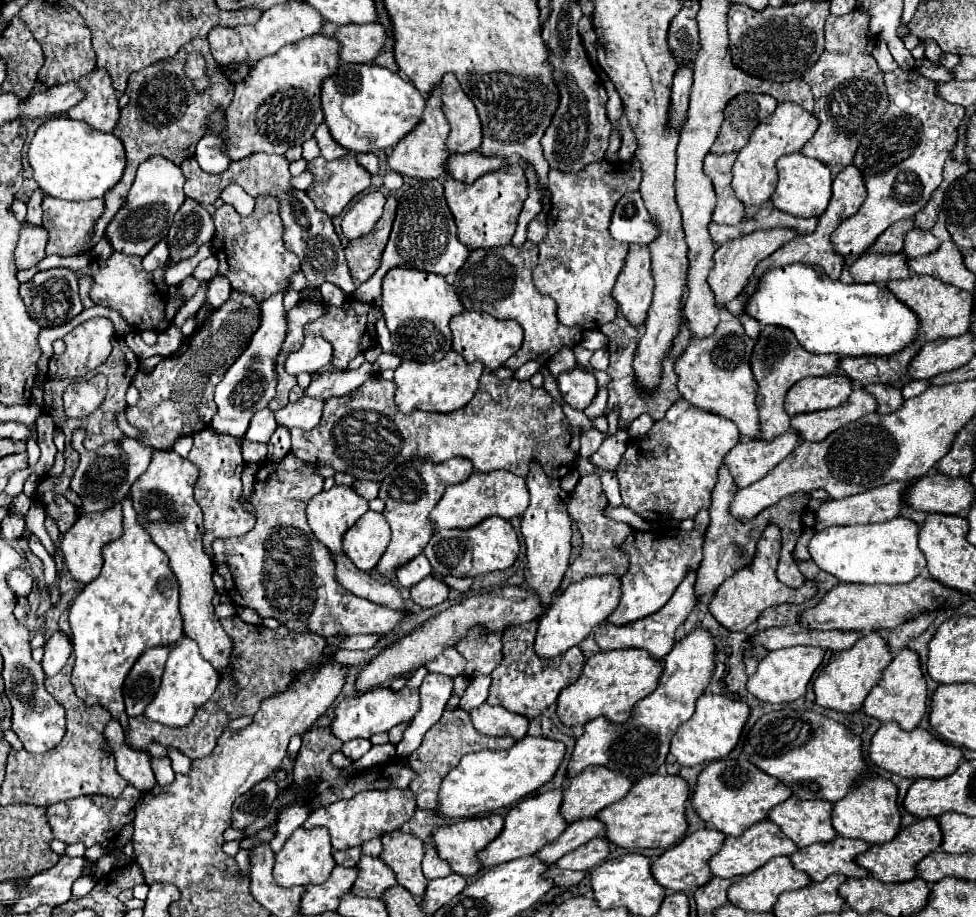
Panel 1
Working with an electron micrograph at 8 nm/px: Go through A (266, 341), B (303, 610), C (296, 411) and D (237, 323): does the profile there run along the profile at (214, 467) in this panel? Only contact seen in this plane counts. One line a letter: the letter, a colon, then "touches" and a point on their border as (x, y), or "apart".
A: touches (223, 434)
B: touches (231, 537)
C: apart
D: touches (200, 430)

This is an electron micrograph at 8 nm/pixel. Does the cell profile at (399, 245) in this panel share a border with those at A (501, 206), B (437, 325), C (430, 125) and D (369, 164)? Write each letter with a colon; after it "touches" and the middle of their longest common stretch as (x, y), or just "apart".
A: touches (453, 218)
B: touches (406, 267)
C: touches (428, 179)
D: apart

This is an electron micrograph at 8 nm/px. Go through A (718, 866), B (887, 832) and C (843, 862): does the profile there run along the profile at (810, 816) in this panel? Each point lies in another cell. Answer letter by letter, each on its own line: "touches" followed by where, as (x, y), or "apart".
A: touches (782, 832)
B: touches (831, 820)
C: touches (818, 842)

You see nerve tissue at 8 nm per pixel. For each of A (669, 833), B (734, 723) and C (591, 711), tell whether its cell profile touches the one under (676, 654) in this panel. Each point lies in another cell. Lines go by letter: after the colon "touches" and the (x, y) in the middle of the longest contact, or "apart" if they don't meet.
A: touches (644, 776)
B: touches (684, 721)
C: touches (633, 707)

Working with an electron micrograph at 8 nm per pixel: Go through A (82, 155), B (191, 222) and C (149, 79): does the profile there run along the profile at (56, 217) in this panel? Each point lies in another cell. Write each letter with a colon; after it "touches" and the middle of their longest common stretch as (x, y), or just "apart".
A: touches (72, 199)
B: apart
C: touches (92, 226)

